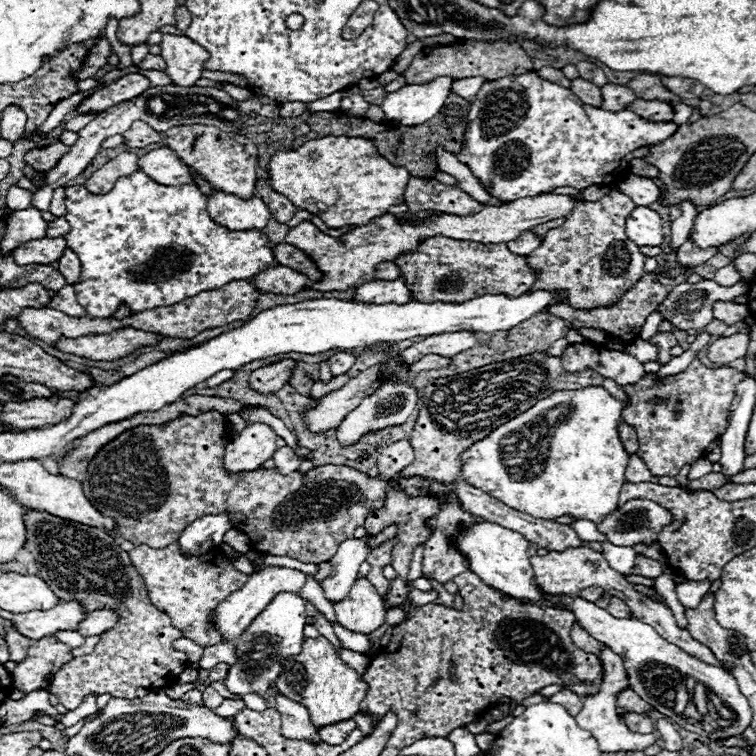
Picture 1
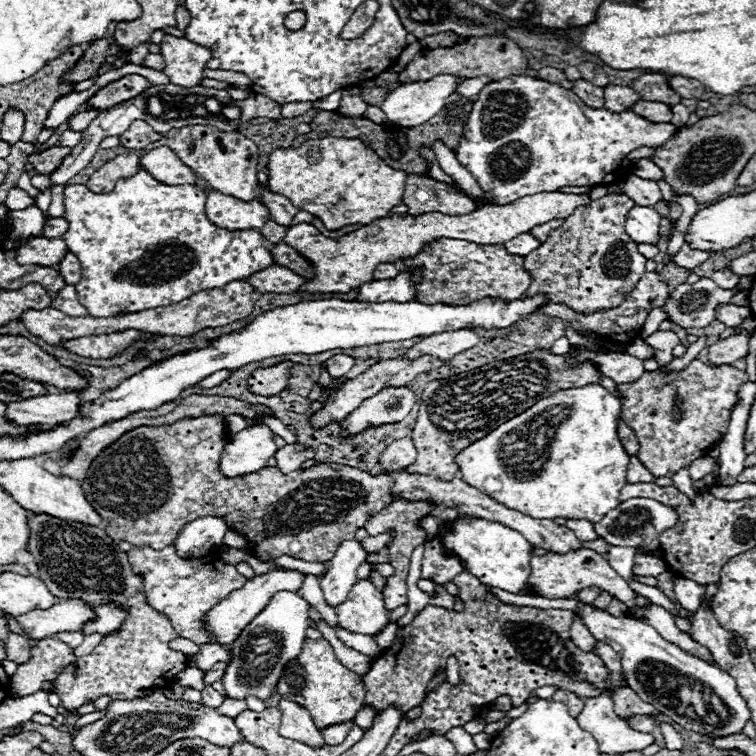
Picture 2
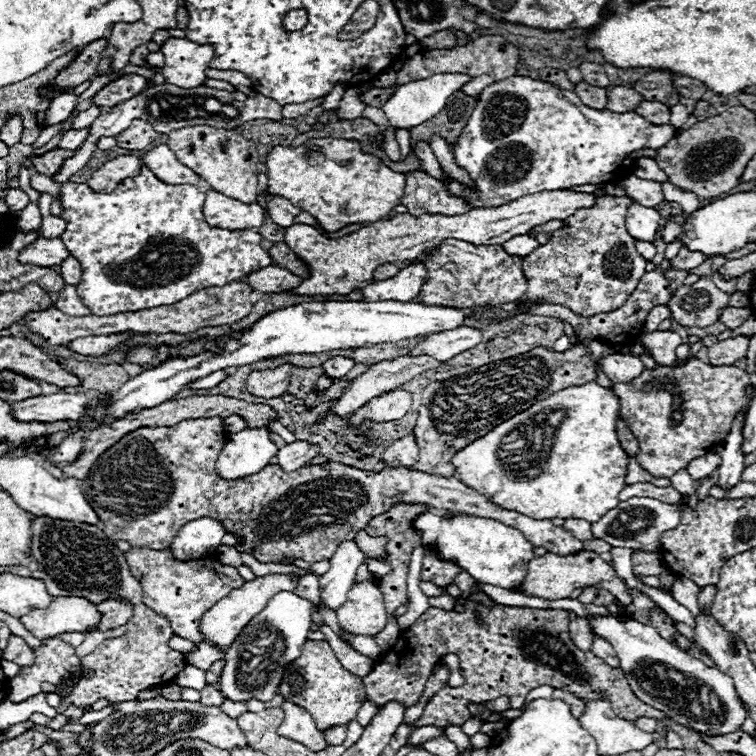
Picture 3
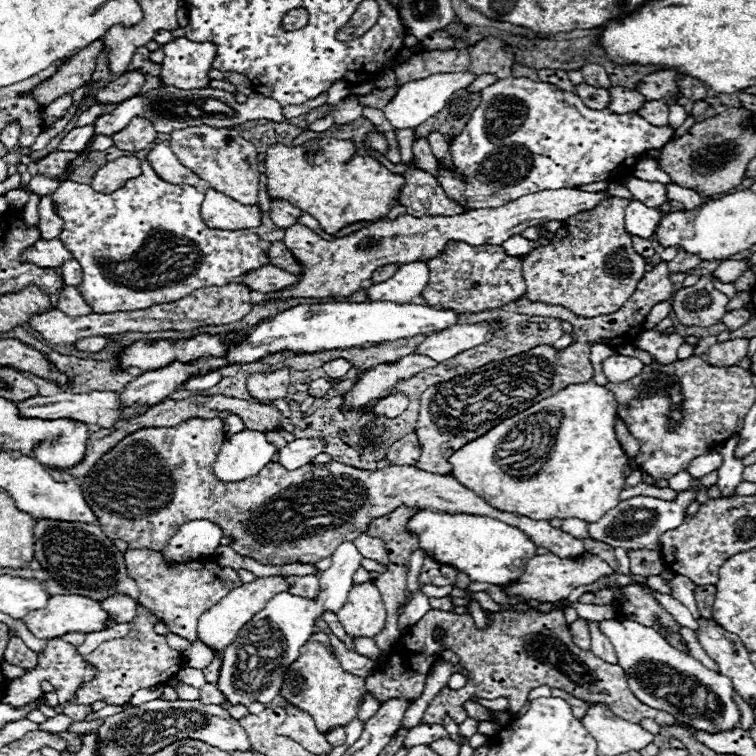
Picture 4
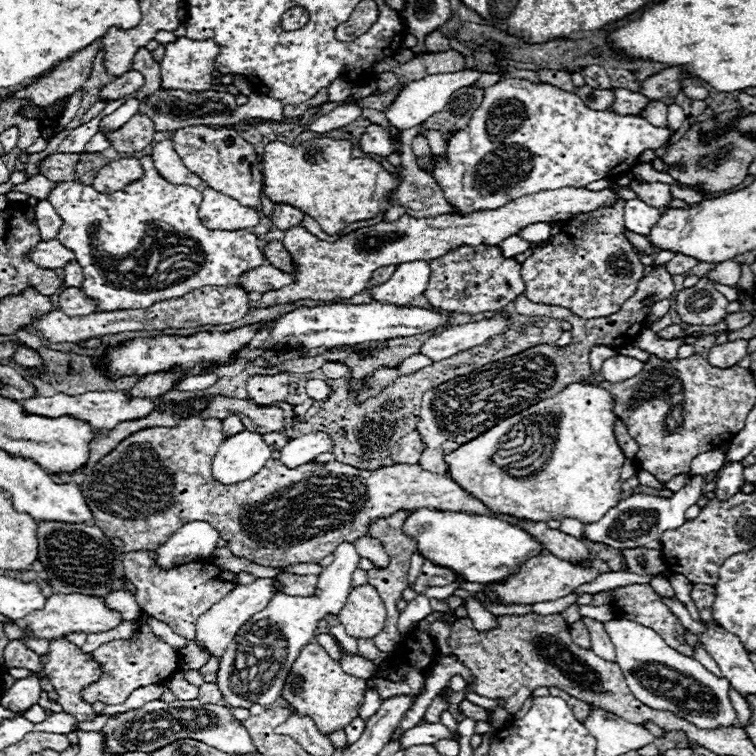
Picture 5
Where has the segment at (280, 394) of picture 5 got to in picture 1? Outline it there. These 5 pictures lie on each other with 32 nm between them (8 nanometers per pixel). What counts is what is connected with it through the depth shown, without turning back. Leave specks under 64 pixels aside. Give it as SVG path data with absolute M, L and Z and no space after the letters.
M288 358L288 360L276 362L276 364L258 368L258 370L252 372L252 376L250 376L252 390L256 390L256 392L260 392L260 394L274 394L274 392L278 392L284 384L288 384L294 366L296 366L296 362Z

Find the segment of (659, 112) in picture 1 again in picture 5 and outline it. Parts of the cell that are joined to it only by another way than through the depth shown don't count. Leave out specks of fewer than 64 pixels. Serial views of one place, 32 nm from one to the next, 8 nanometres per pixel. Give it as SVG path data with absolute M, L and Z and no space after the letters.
M652 102L648 104L646 112L644 112L644 118L656 126L656 128L664 128L668 122L666 122L666 116L668 116L668 106L662 104L662 102Z

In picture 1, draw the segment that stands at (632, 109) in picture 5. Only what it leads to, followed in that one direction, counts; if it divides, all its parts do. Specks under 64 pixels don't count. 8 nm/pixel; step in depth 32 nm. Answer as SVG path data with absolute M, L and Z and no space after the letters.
M606 84L602 86L602 108L604 110L624 110L628 104L632 104L638 96L628 86L616 86Z

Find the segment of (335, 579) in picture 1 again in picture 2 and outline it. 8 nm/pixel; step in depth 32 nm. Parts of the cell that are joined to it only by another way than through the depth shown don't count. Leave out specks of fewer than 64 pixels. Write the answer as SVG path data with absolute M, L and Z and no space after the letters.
M344 540L330 560L330 570L320 578L322 594L328 606L336 608L346 600L350 588L356 584L356 568L366 562L366 550L356 540Z

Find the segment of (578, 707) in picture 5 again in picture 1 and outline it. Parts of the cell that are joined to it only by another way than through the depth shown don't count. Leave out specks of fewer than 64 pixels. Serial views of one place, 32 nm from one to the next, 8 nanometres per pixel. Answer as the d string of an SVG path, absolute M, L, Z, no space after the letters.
M560 690L558 694L550 696L550 700L558 702L558 704L564 704L568 708L570 716L578 716L578 712L582 708L582 698L578 694L574 694L574 692L568 692L568 690Z

